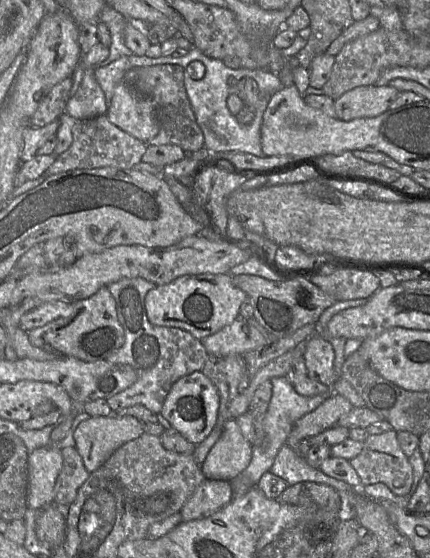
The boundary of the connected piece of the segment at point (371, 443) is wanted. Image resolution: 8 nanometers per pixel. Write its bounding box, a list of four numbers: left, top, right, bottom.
[349,428,413,495]

